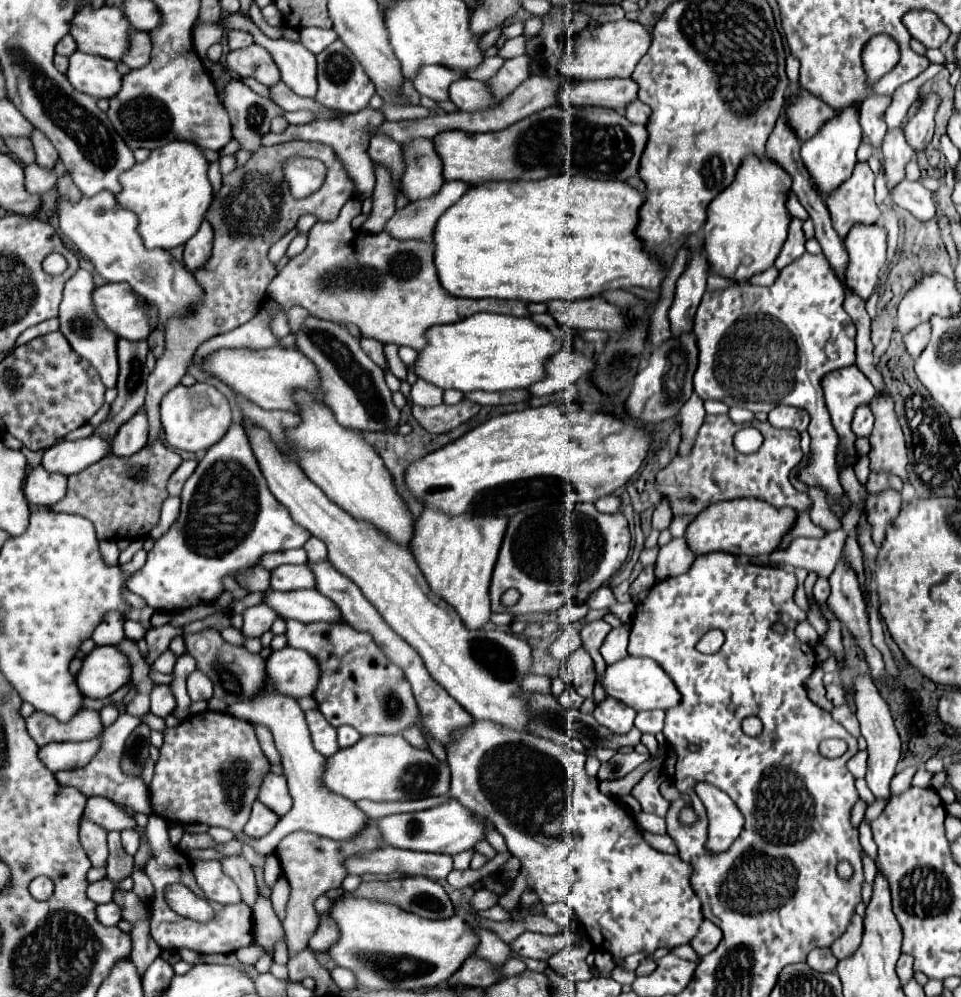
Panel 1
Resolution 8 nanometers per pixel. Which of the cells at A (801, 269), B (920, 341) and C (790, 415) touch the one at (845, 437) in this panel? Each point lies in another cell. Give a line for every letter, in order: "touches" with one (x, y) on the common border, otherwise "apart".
A: touches (829, 413)
B: apart
C: apart

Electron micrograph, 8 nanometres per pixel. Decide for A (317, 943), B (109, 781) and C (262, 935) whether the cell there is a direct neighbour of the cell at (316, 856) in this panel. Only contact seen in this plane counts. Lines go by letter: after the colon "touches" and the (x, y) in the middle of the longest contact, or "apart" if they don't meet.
A: touches (313, 931)
B: apart
C: touches (283, 930)

